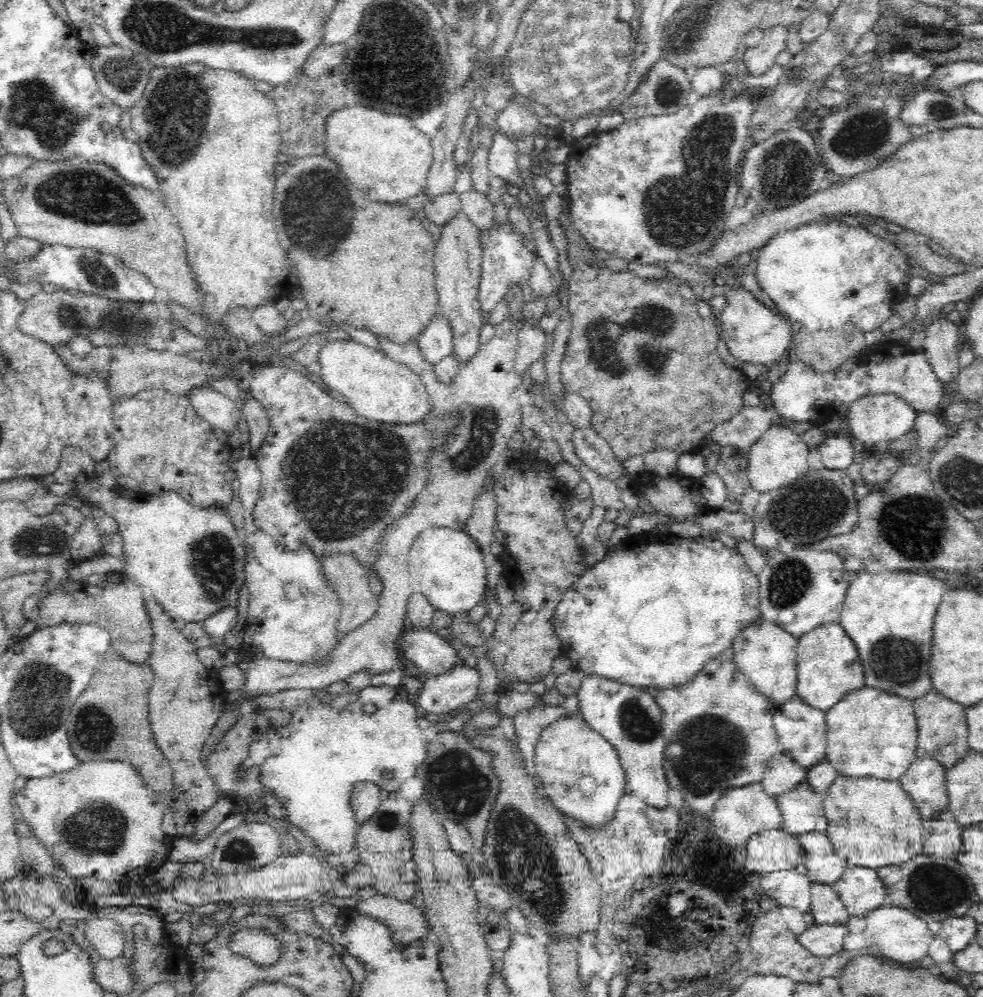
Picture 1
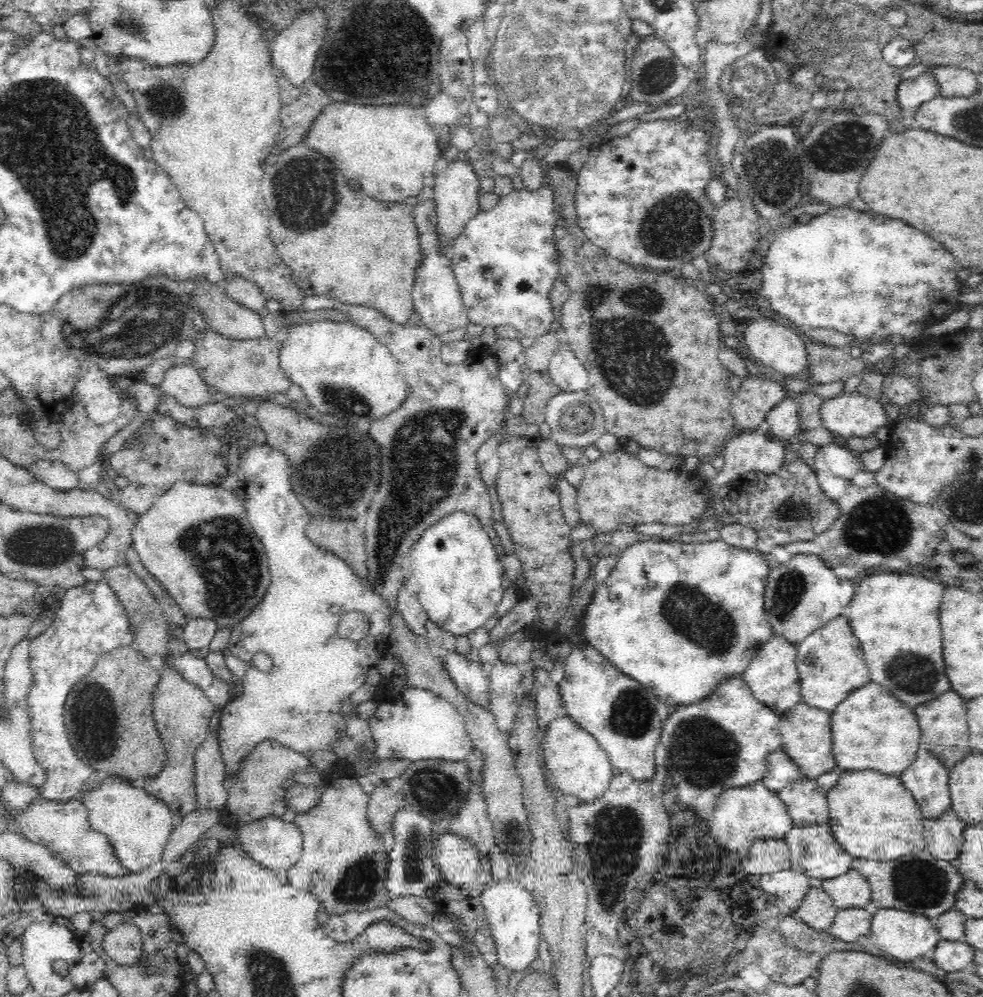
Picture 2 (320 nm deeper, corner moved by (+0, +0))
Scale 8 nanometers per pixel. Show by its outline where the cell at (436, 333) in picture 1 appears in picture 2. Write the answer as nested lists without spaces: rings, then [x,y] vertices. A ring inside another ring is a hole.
[[[430,231],[421,234],[421,248],[423,254],[423,264],[417,273],[417,280],[412,288],[412,298],[414,299],[415,314],[425,324],[428,331],[436,336],[448,335],[448,332],[457,328],[466,328],[469,318],[464,303],[462,302],[461,292],[457,287],[456,278],[450,269],[450,256],[441,252],[440,241],[436,232]]]

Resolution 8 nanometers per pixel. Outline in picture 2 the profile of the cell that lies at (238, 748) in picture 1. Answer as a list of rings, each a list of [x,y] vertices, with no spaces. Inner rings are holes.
[[[264,739],[253,752],[240,761],[239,767],[232,776],[223,776],[223,785],[227,798],[221,810],[221,823],[236,831],[250,822],[265,816],[280,817],[287,810],[284,793],[294,783],[291,772],[312,764],[310,757],[296,752],[288,746],[279,744],[275,739]]]

